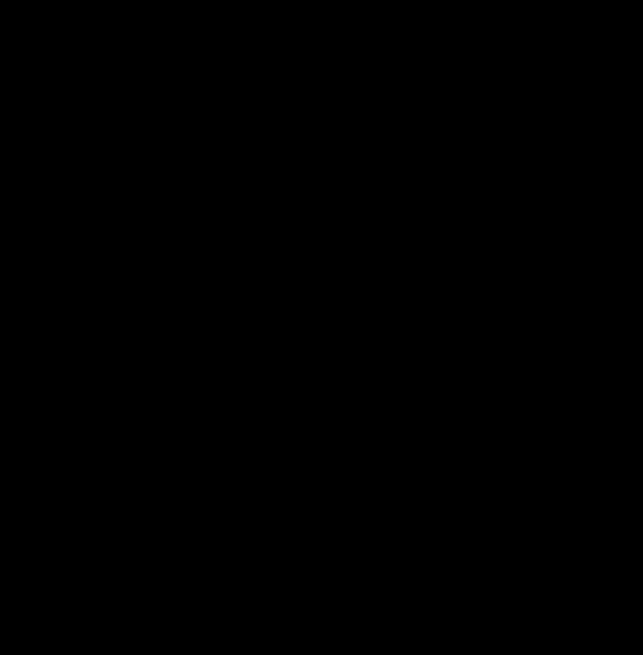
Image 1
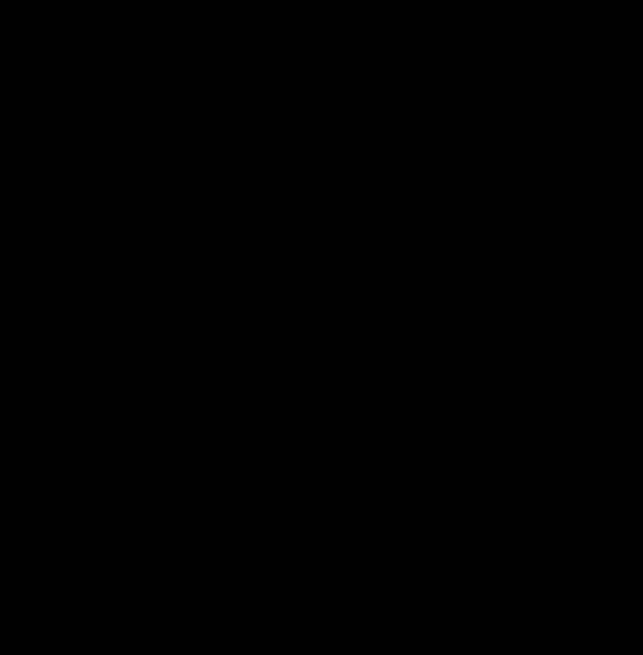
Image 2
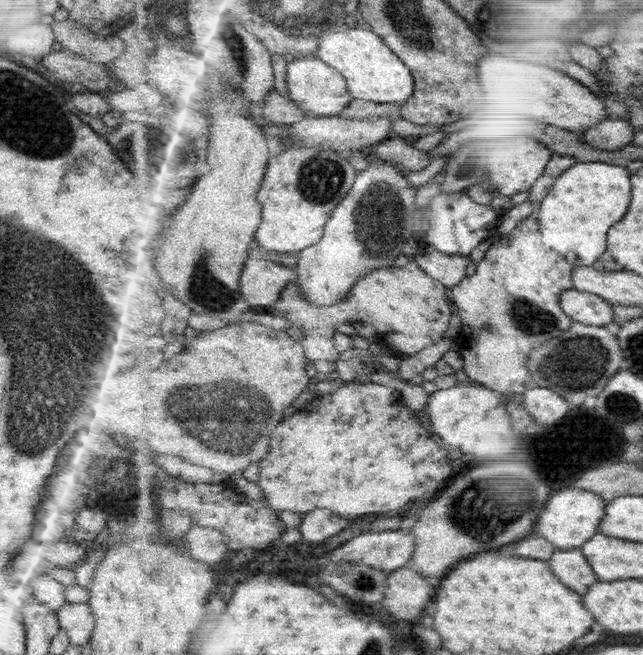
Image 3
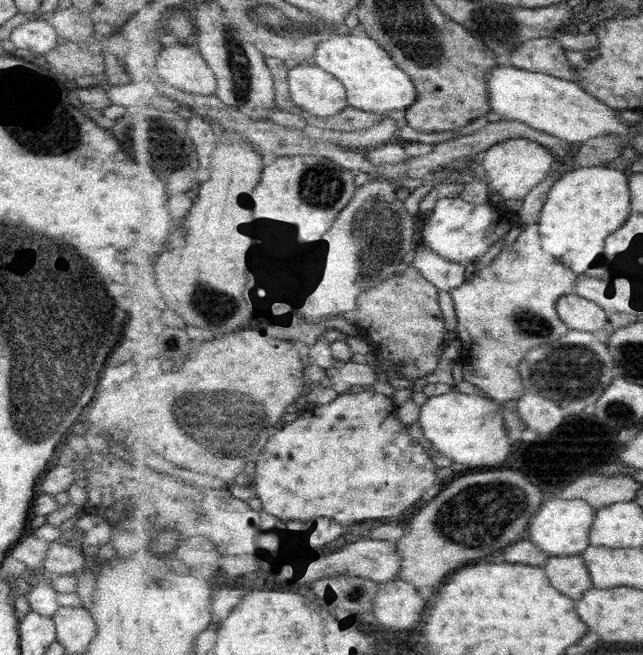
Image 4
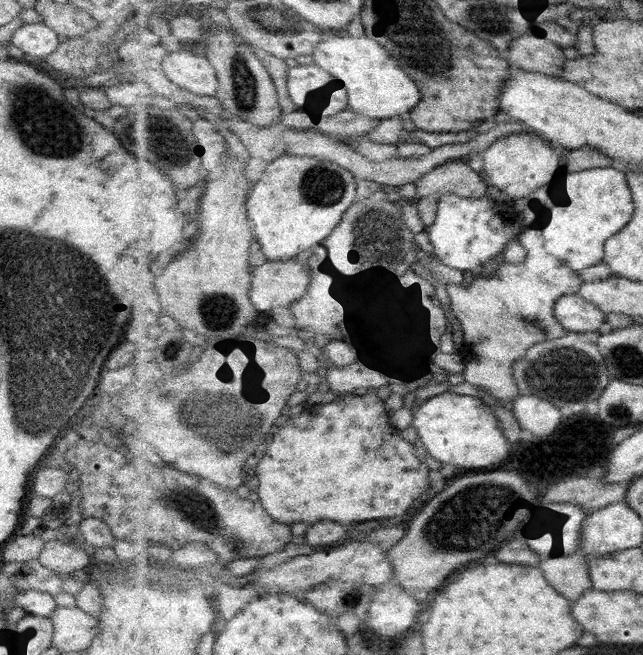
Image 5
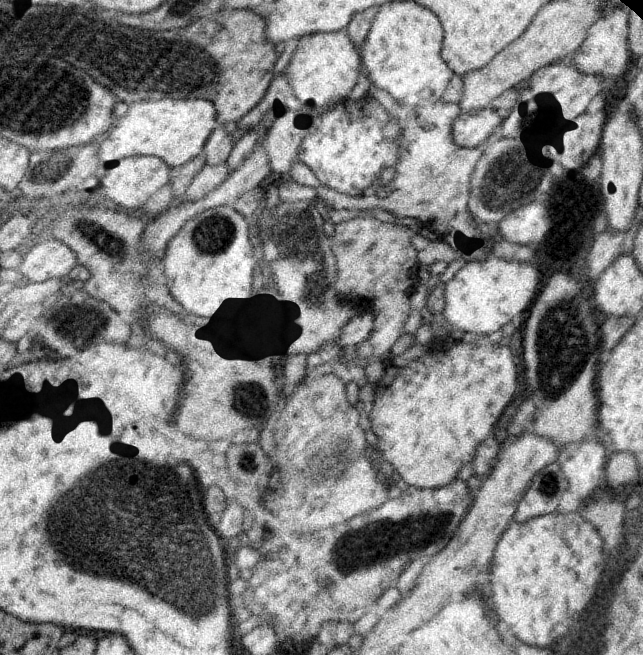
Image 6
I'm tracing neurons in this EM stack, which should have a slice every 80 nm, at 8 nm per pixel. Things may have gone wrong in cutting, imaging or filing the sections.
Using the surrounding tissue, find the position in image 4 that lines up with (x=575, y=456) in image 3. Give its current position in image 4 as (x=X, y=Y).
(x=573, y=462)

